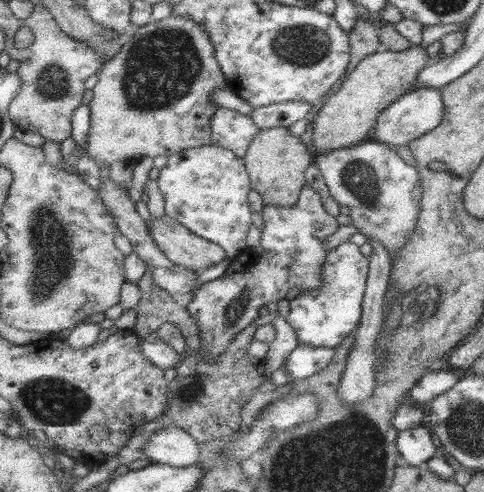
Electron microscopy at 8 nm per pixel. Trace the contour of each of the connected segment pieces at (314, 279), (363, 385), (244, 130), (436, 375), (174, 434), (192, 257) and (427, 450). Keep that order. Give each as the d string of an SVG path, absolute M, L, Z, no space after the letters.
M309 185L301 188L299 199L290 207L265 205L262 211L263 223L261 243L258 247L250 247L240 254L239 259L234 259L229 264L227 271L219 278L205 283L199 283L196 291L192 293L193 300L187 306L194 321L200 327L200 341L202 350L199 354L205 358L221 356L230 345L230 341L249 327L250 323L259 317L259 310L266 307L268 302L284 300L290 288L300 288L299 295L312 289L319 289L322 281L319 278L322 265L328 254L325 241L334 234L338 227L336 217L328 214L322 207L320 195Z
M368 238L368 243L371 244L373 251L372 255L369 256L369 275L361 304L360 328L356 330L356 342L352 346L352 352L348 355L342 378L340 378L340 386L337 388L338 398L343 400L345 404L364 402L373 395L376 387L376 380L374 380L375 353L378 349L376 341L380 335L380 325L382 325L382 316L384 316L382 307L385 305L385 292L389 288L391 270L393 269L386 247L375 238Z
M218 107L216 115L210 119L211 144L230 149L232 152L236 153L238 158L244 158L251 140L260 131L261 129L254 124L254 121L250 120L250 117L236 112L236 110L228 110L228 108L224 107Z
M449 367L426 372L410 389L410 400L427 405L433 398L454 387L460 376L460 373L450 370Z
M167 426L152 435L144 454L156 463L187 467L200 462L201 450L194 435L185 428Z
M172 216L152 217L149 222L156 242L172 262L200 271L227 258L225 249L206 237L198 236Z
M426 425L398 433L397 450L404 465L423 466L430 458L439 455L434 435Z

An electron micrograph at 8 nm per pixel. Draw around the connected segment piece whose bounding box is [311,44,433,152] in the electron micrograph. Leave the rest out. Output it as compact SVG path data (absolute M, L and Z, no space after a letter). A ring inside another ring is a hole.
M411 44L400 52L381 50L365 56L317 114L311 140L317 151L351 147L369 140L378 114L399 96L419 88L417 76L430 62L433 60L422 44Z

